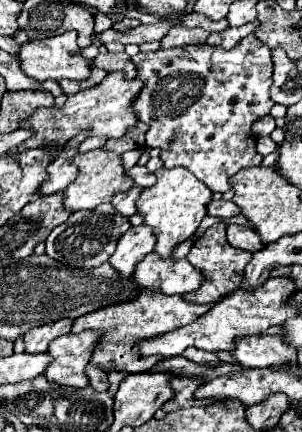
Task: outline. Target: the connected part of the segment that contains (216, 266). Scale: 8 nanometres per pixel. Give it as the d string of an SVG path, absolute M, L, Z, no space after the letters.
M214 223L212 227L206 229L206 233L194 243L192 251L188 253L188 261L194 267L200 267L202 271L208 271L208 275L212 275L212 283L204 283L204 287L200 287L200 291L192 291L192 295L182 295L182 297L190 299L192 303L202 303L202 305L222 299L226 293L232 293L238 287L244 265L248 265L250 259L252 259L250 251L236 249L226 241L226 223Z

